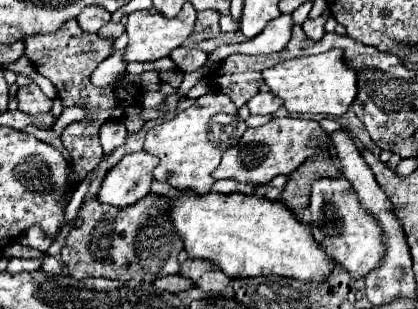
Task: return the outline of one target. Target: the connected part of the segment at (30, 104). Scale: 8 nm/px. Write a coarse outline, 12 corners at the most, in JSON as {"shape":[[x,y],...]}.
{"shape":[[36,83],[20,87],[18,109],[26,115],[48,113],[48,99]]}

